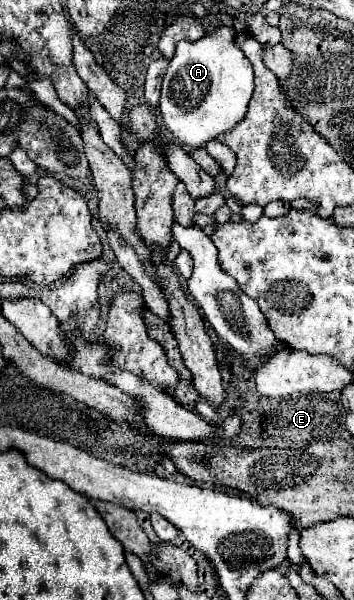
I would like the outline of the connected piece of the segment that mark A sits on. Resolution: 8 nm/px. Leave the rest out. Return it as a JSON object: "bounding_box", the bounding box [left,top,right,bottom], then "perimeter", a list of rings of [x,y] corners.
{"bounding_box":[161,26,255,148],"perimeter":[[[221,26],[213,30],[211,34],[205,34],[197,42],[181,40],[177,44],[175,56],[169,62],[167,74],[163,78],[163,90],[161,90],[161,116],[167,126],[167,130],[173,134],[175,142],[185,144],[189,148],[203,148],[209,140],[215,140],[219,134],[235,128],[239,122],[243,122],[247,114],[249,100],[255,92],[255,74],[253,66],[243,54],[243,50],[233,42],[235,28],[233,26]]]}

